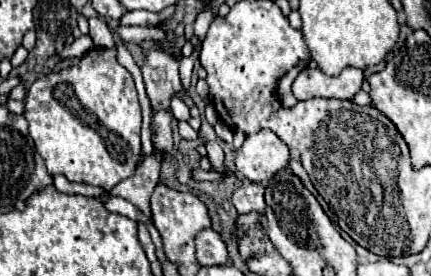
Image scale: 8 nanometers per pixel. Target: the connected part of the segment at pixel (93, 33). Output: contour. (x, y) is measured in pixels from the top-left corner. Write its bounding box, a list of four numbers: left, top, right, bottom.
[88,17,114,47]

